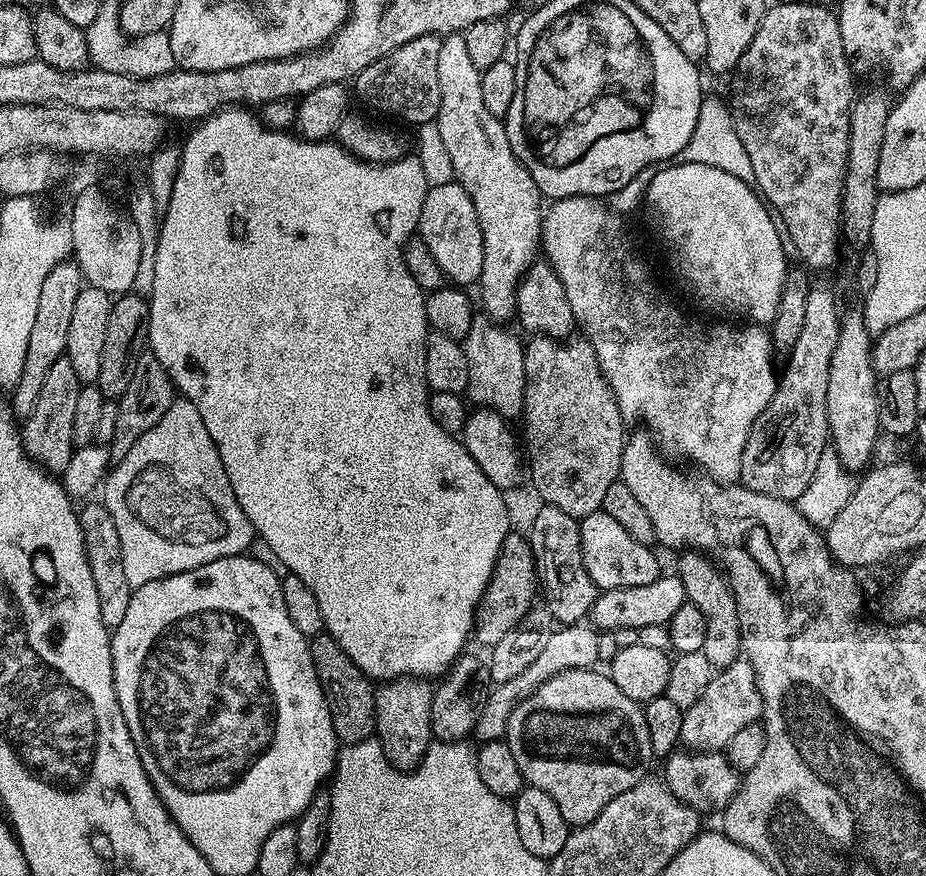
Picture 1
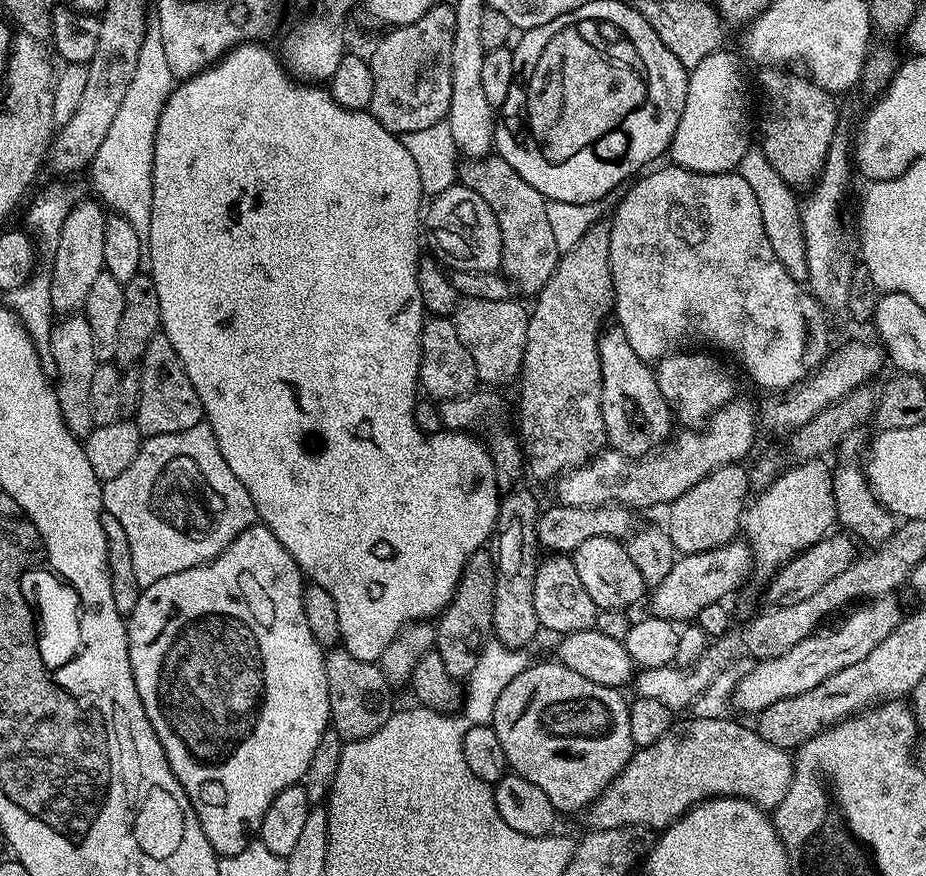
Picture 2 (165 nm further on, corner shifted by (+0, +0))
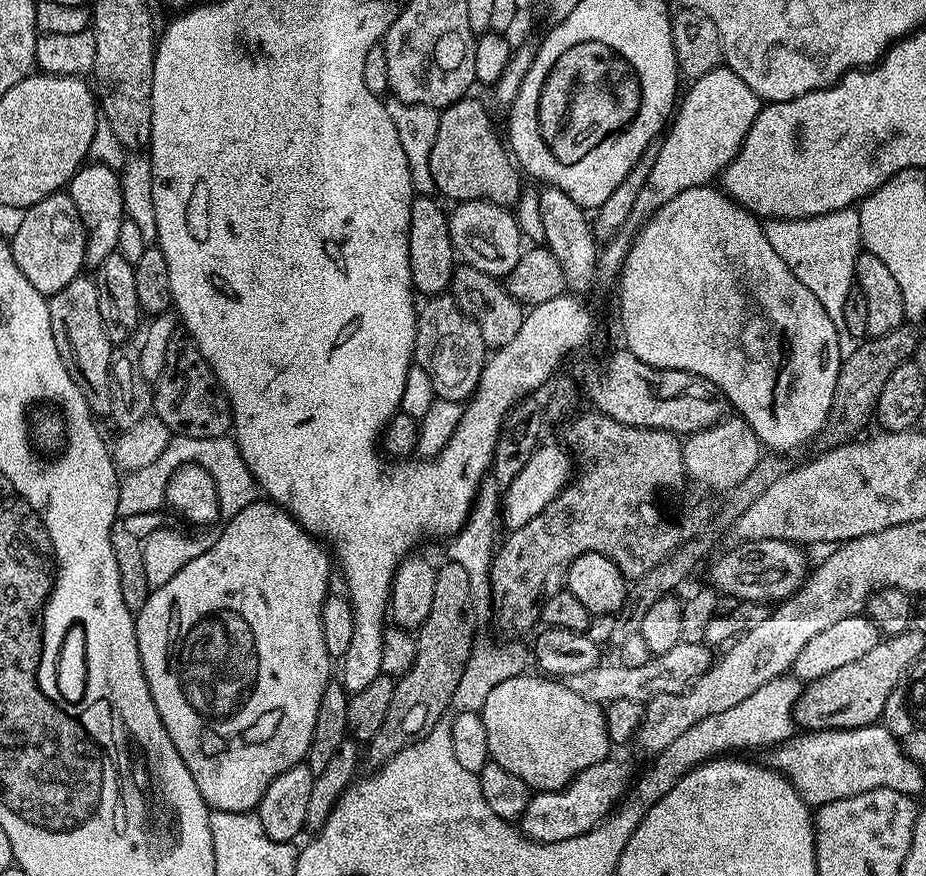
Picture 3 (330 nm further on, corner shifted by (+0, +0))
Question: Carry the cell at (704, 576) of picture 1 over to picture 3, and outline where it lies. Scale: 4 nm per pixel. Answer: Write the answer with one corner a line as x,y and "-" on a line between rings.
732,414
709,428
689,435
682,444
684,450
684,471
693,481
704,488
713,488
721,494
739,486
758,466
762,458
762,445
754,430
739,415

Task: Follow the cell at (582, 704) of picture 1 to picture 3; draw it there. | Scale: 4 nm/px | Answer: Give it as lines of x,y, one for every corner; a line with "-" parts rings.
543,674
511,676
491,685
484,696
482,715
488,739
488,755
491,763
510,770
510,774
522,778
529,789
536,792
553,792
565,788
576,775
598,762
609,759
610,741
606,730
604,708
599,704
574,694
567,683

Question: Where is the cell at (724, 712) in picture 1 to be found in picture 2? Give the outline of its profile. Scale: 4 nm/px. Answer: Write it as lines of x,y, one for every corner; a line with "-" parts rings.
895,595
881,596
879,600
871,601
870,606
852,610
857,612
849,611
849,616
837,628
807,636
802,642
798,642
798,646
786,650
786,654
778,658
756,662
753,669
746,673
730,693
734,708
740,712
759,714
763,708
782,698
814,690
814,686
826,682
830,674
838,674
838,670
846,670
846,666
854,666
854,662
866,658
866,654
870,654
870,650
874,650
874,646
878,646
878,642
882,642
886,634
900,625
902,611
900,612
900,604
896,599

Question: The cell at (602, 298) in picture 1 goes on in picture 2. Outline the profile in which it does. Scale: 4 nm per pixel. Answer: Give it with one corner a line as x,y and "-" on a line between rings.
677,350
661,359
655,365
656,381
662,390
668,407
688,426
700,426
713,412
737,395
732,385
732,376
712,356
704,352
684,352

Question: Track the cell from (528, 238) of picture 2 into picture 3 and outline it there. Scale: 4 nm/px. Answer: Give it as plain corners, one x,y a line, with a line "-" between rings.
466,95
439,113
438,134
429,158
433,186
445,201
489,200
511,209
520,201
521,173
505,141
496,137
483,102
474,96

